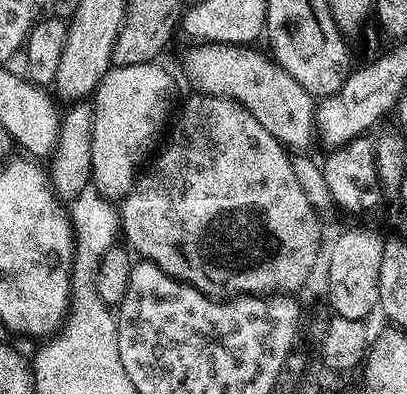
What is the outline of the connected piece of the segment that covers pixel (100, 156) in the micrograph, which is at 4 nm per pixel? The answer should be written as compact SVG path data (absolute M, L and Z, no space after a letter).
M151 62L140 66L111 67L94 91L90 175L99 195L111 202L121 201L133 190L140 169L147 163L146 155L155 151L154 143L162 131L167 131L168 121L175 111L174 80L160 65Z

